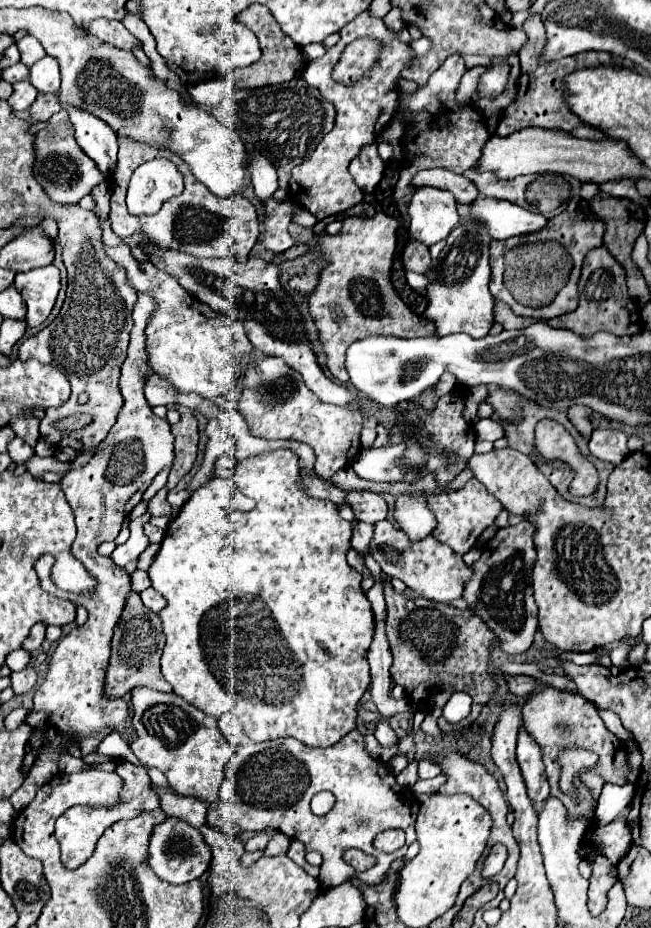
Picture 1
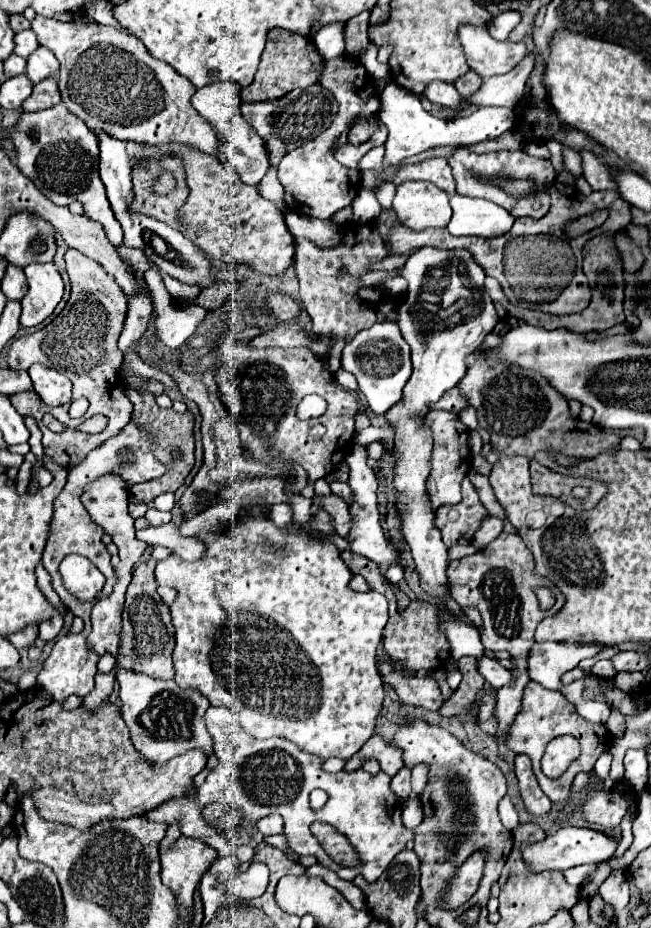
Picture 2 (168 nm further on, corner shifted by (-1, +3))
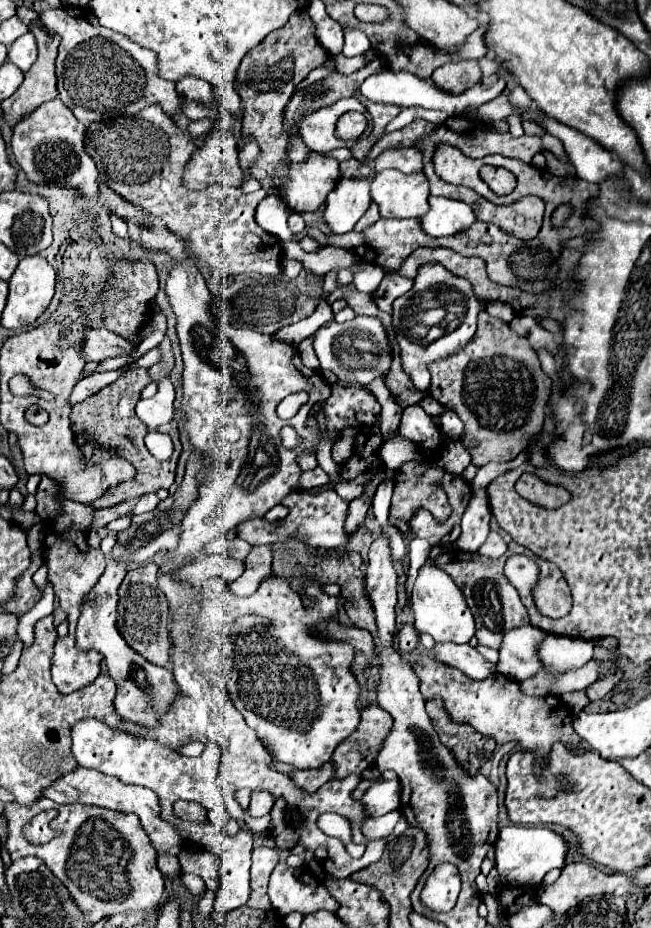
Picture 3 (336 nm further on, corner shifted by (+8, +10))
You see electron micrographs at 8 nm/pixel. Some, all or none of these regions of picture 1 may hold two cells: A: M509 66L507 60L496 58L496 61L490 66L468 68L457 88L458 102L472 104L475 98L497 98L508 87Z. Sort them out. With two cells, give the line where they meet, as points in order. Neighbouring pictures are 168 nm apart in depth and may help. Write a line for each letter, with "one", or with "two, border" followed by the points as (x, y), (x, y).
A: two, border (488, 66), (477, 81), (476, 97)

